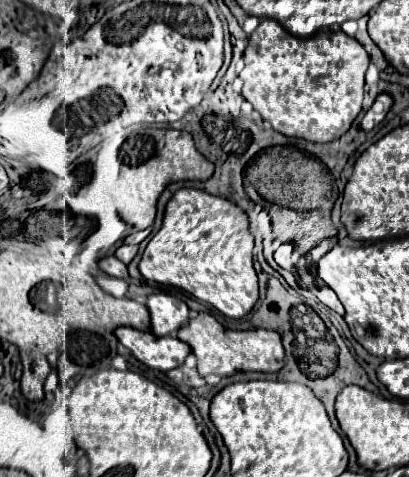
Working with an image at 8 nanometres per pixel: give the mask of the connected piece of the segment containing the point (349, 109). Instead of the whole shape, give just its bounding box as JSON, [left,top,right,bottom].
[239,19,369,143]

